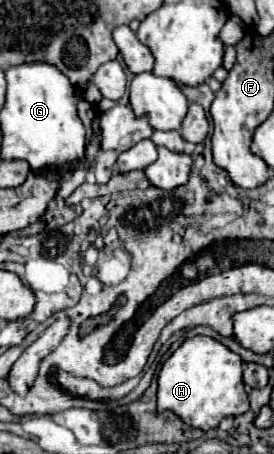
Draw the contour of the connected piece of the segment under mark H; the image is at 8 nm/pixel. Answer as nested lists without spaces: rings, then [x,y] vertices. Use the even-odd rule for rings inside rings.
[[[194,336],[162,364],[158,374],[158,404],[156,410],[174,412],[192,428],[212,430],[226,416],[238,416],[248,410],[248,394],[242,382],[242,358],[208,336]]]

